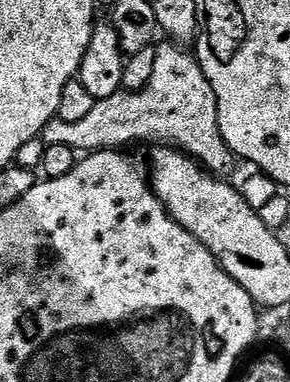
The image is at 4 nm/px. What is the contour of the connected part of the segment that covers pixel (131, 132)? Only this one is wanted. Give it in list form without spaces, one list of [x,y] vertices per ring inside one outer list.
[[[178,43],[165,44],[157,46],[156,68],[144,88],[119,91],[108,99],[95,101],[91,113],[77,123],[49,121],[41,135],[43,143],[52,147],[64,143],[64,147],[96,153],[100,149],[122,151],[133,141],[151,141],[151,146],[187,153],[207,173],[226,175],[236,164],[236,158],[220,135],[218,104],[212,83],[208,83],[193,52],[185,53],[182,50],[185,48]]]

